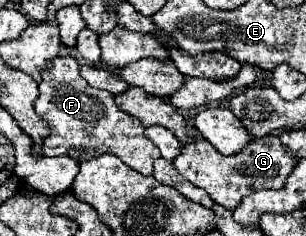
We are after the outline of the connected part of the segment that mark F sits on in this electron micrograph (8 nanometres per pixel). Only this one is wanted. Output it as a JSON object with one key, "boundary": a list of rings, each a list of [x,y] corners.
{"boundary":[[[58,56],[52,62],[46,64],[46,68],[42,70],[42,82],[40,82],[40,96],[34,102],[34,108],[38,112],[38,116],[42,116],[42,120],[46,120],[50,134],[46,136],[46,140],[42,142],[42,152],[44,156],[70,156],[76,162],[84,162],[84,160],[92,160],[100,154],[114,154],[120,160],[124,160],[130,168],[138,170],[144,176],[152,174],[152,164],[156,158],[160,158],[160,152],[154,144],[150,144],[150,140],[144,136],[144,126],[138,118],[122,112],[116,104],[114,104],[114,94],[106,92],[106,90],[96,90],[92,88],[82,76],[80,76],[80,64],[72,58],[72,56]]]}

